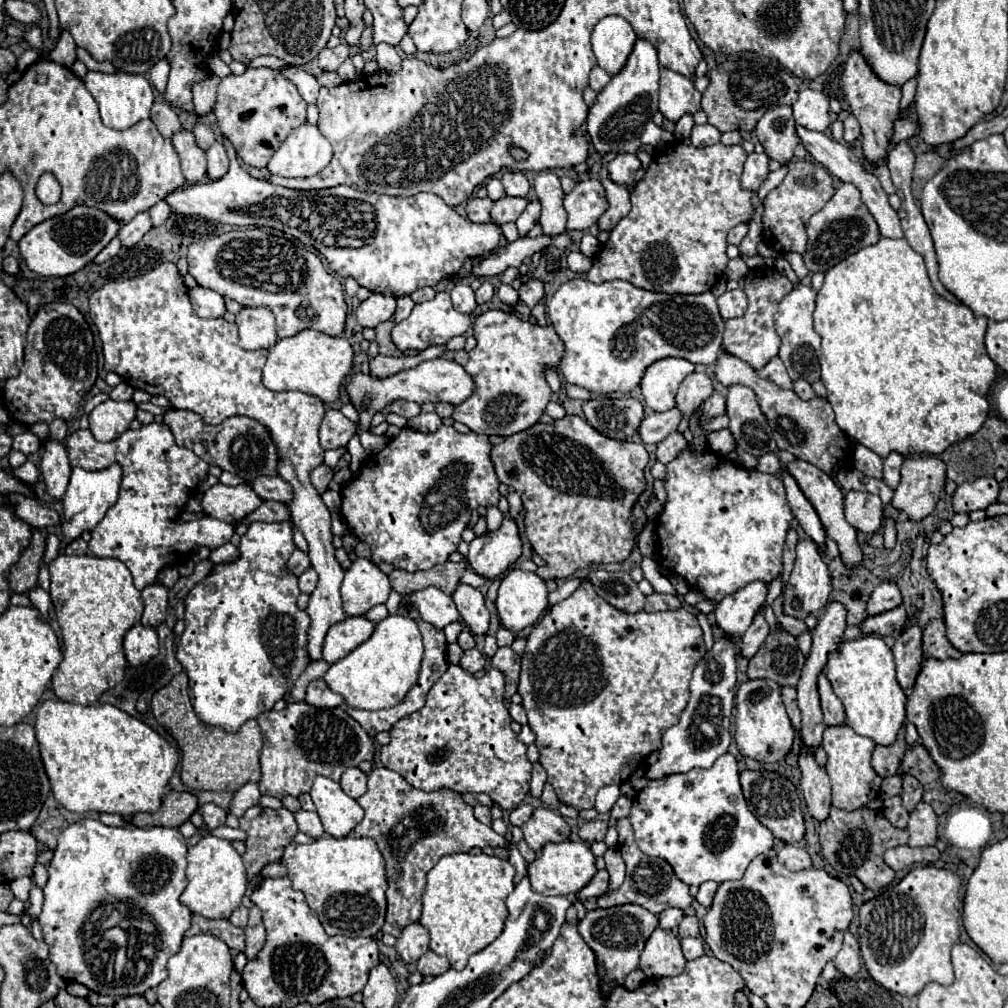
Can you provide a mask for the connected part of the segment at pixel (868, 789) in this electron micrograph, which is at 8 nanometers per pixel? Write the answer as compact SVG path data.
M830 726L824 730L822 746L828 754L824 768L832 782L832 806L840 810L856 810L880 794L882 778L870 766L870 756L876 746L870 738L856 734L850 726Z

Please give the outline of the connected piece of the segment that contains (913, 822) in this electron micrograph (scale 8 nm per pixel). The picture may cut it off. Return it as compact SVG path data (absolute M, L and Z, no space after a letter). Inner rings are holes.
M920 802L916 810L910 812L908 832L910 832L908 846L934 846L936 844L938 816L934 814L930 804Z

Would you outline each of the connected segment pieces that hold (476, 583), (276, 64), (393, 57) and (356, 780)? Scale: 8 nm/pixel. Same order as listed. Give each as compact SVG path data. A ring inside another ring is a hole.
M468 568L468 570L462 574L460 582L462 582L462 584L470 584L470 586L474 586L474 588L480 588L480 586L486 582L486 578L478 576L478 574L476 574L472 568Z
M265 55L265 56L258 56L249 64L249 67L258 68L258 67L270 67L273 70L281 70L284 66L288 66L283 60L280 58L272 56L272 55Z
M376 44L376 62L380 66L380 72L388 72L388 74L400 72L402 66L400 54L390 44Z
M348 768L340 778L340 786L350 798L360 798L366 792L366 774L360 768Z

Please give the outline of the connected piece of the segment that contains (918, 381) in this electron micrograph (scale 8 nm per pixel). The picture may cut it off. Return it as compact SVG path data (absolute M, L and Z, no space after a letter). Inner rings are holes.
M880 238L878 244L862 248L856 254L842 260L840 264L836 264L834 268L830 268L826 272L824 286L820 288L818 298L816 298L814 330L822 338L822 356L820 356L822 382L828 390L826 398L832 404L832 410L836 414L836 424L840 426L840 430L846 436L850 436L852 440L856 440L858 444L876 452L880 458L886 458L890 452L898 452L906 458L912 454L942 454L950 444L976 434L976 430L980 430L980 426L984 424L984 420L988 416L988 410L990 410L988 394L990 394L990 386L996 380L996 364L990 360L990 356L984 348L986 324L988 324L986 318L974 316L972 310L966 308L964 304L952 304L936 294L936 290L932 288L932 284L928 280L924 258L918 252L914 252L904 238L900 238L900 240Z

